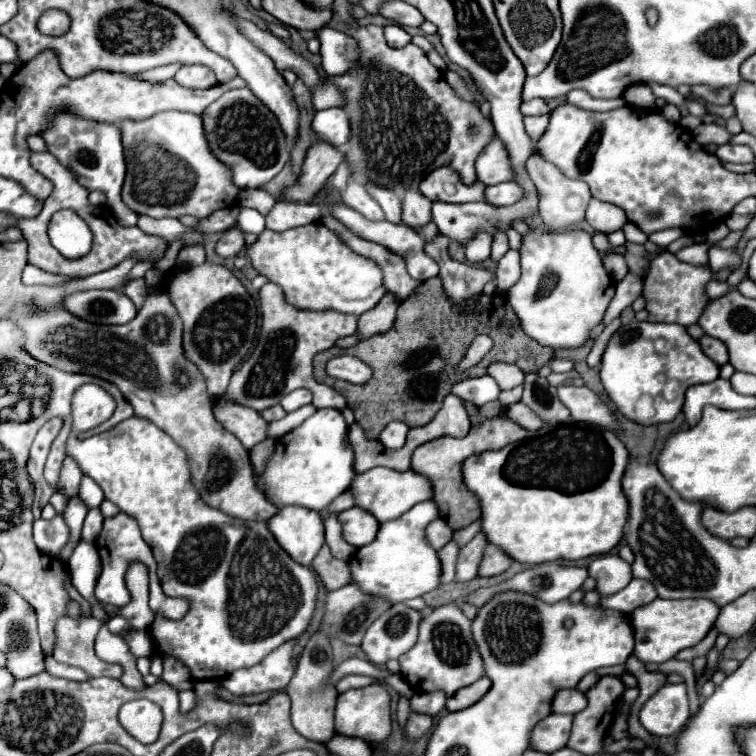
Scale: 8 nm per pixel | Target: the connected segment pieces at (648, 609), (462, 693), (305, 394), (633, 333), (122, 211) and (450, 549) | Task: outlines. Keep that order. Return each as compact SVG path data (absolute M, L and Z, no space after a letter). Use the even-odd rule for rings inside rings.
M658 597L656 601L642 605L640 609L636 609L636 613L632 613L632 627L634 627L634 639L636 639L634 655L642 663L664 663L672 659L680 649L700 643L712 629L718 613L720 613L720 607L708 599L670 601L670 599Z
M482 677L480 681L472 683L472 685L464 687L464 689L458 689L458 691L446 701L446 709L448 709L448 711L460 711L460 709L476 703L476 701L488 691L490 685L492 685L490 679L488 679L488 677Z
M296 389L296 391L288 393L288 395L282 399L280 405L282 405L286 411L294 411L294 409L298 409L298 407L310 403L310 401L312 401L312 393L310 393L308 389Z
M630 321L610 337L602 355L600 377L608 397L624 417L642 425L656 425L656 423L668 423L680 413L684 405L684 393L690 385L710 383L718 379L718 371L720 371L718 365L702 353L698 341L686 333L686 327L676 323L670 325L670 323ZM642 395L650 395L654 399L656 409L656 415L646 421L638 421L634 409L636 401Z
M54 113L40 137L46 141L48 151L74 173L80 185L84 185L88 191L102 191L106 195L106 206L120 225L126 227L136 225L138 215L124 205L120 195L126 163L124 163L124 153L120 143L120 129L116 125L88 121L84 117L72 117L72 113Z
M450 541L444 549L438 551L438 559L440 559L440 565L442 565L440 585L442 585L442 583L454 581L454 563L456 563L456 555L458 555L458 547L456 547L454 541Z

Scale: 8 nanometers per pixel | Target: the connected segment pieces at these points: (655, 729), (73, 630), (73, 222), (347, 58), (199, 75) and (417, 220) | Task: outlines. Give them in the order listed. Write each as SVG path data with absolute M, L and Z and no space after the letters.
M666 683L644 703L638 717L644 729L654 737L678 735L690 719L686 685Z
M82 617L58 619L58 641L54 647L54 659L66 665L84 669L90 677L120 679L122 667L106 663L94 653L94 635L100 631L100 619Z
M68 209L54 213L49 223L48 236L52 245L68 259L82 257L92 247L92 233L86 221Z
M322 27L316 31L316 37L320 41L322 67L326 75L342 75L354 67L358 59L358 45L350 35Z
M204 65L180 67L180 71L174 75L174 79L182 87L192 87L192 89L210 89L212 85L218 83L212 69L208 69Z
M406 189L402 193L402 209L402 221L412 229L420 229L432 221L432 203L418 189Z

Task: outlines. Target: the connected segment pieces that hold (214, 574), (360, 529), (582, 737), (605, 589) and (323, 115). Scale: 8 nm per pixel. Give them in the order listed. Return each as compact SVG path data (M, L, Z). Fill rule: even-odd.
M132 415L110 431L92 435L84 441L66 441L66 455L74 457L80 469L102 487L108 501L138 521L142 537L152 547L158 563L158 577L164 593L168 597L182 597L190 603L190 611L178 621L156 617L150 625L150 635L156 641L154 645L158 653L174 655L190 667L192 679L222 681L236 669L258 665L268 653L272 653L272 649L296 639L308 627L318 595L314 571L292 561L276 543L266 523L246 523L208 507L190 483L186 453L168 433L152 425L152 421ZM236 555L238 579L230 579L230 567Z
M352 507L352 509L346 509L346 511L338 513L338 521L342 525L344 541L354 545L354 547L368 545L376 537L378 521L360 507Z
M606 675L584 693L588 705L574 715L572 733L568 739L570 749L576 749L584 755L598 755L602 751L602 739L612 725L612 719L604 719L604 715L614 713L616 699L622 697L624 689L626 687L620 677Z
M600 555L588 565L590 577L596 579L600 595L612 595L632 581L632 567L618 555Z
M340 107L316 111L312 129L318 133L322 141L328 141L334 147L342 147L348 137L350 137L350 125L348 125L348 115Z

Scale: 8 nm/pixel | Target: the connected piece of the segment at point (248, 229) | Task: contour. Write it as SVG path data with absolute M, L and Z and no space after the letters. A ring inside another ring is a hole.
M240 207L240 215L238 215L236 225L240 225L240 229L244 229L244 233L256 233L256 235L266 229L264 217L258 211L246 209L246 207Z

